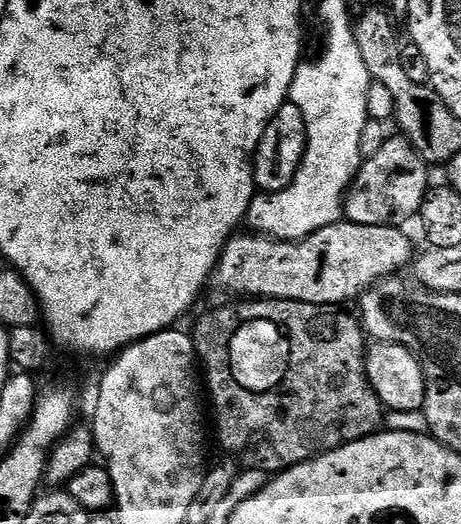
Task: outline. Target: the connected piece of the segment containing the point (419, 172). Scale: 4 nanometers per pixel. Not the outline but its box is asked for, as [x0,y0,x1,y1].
[345,135,429,227]

